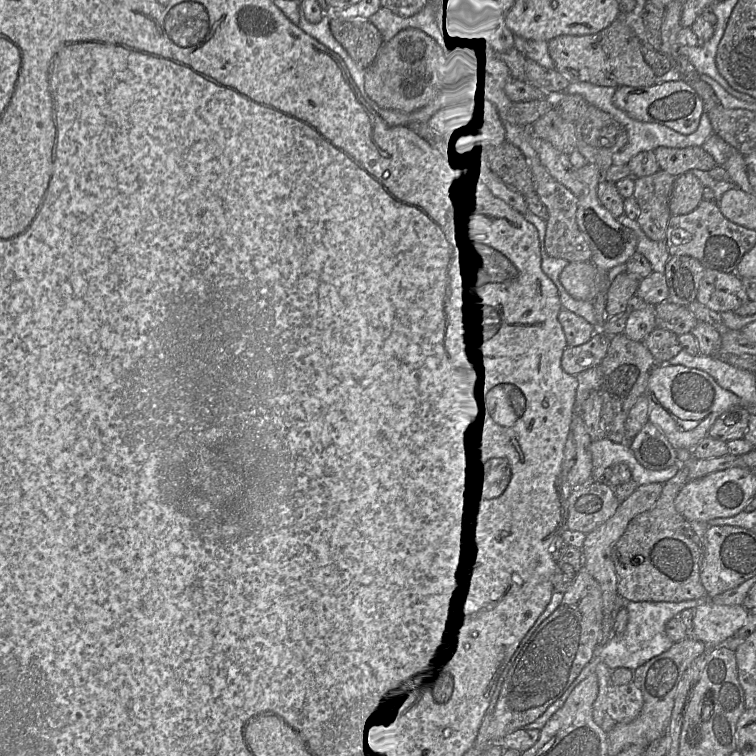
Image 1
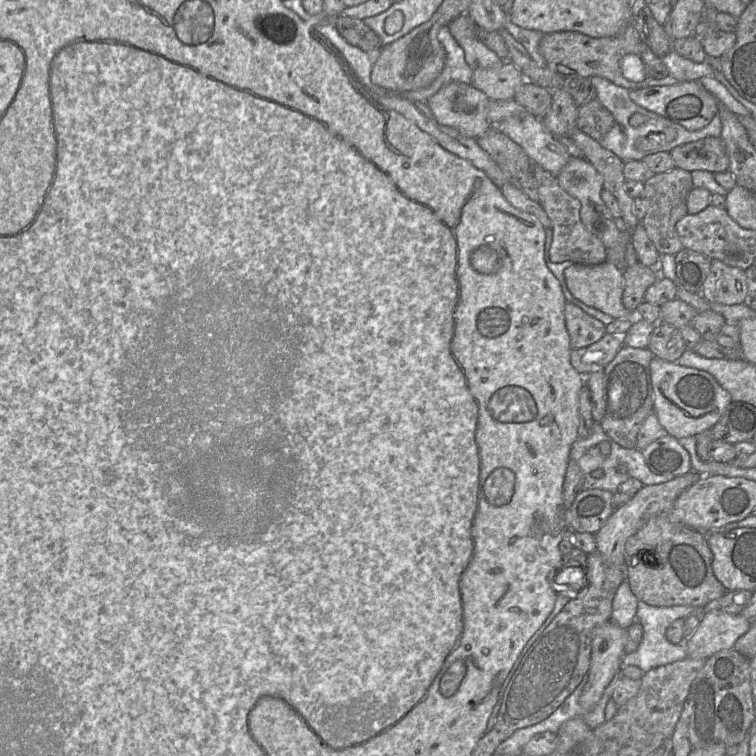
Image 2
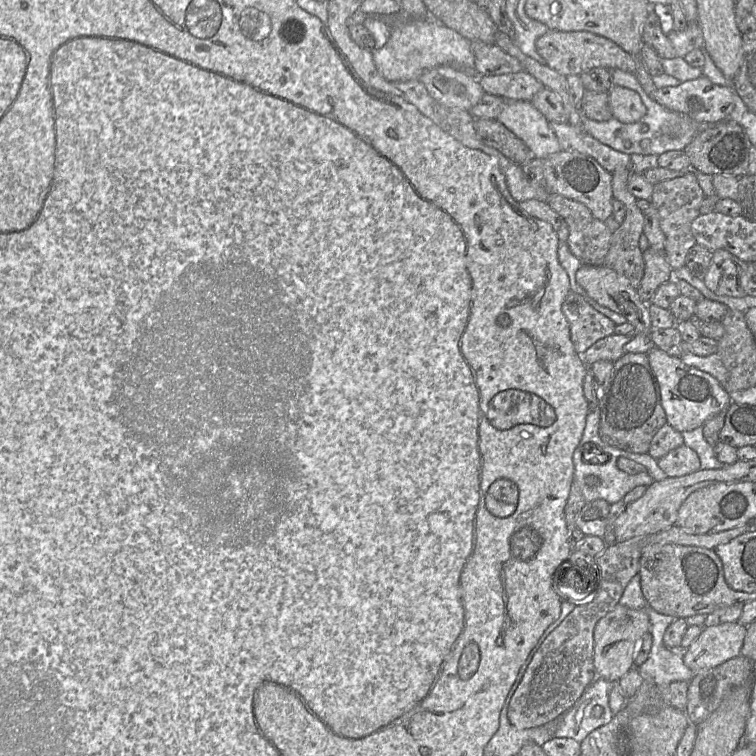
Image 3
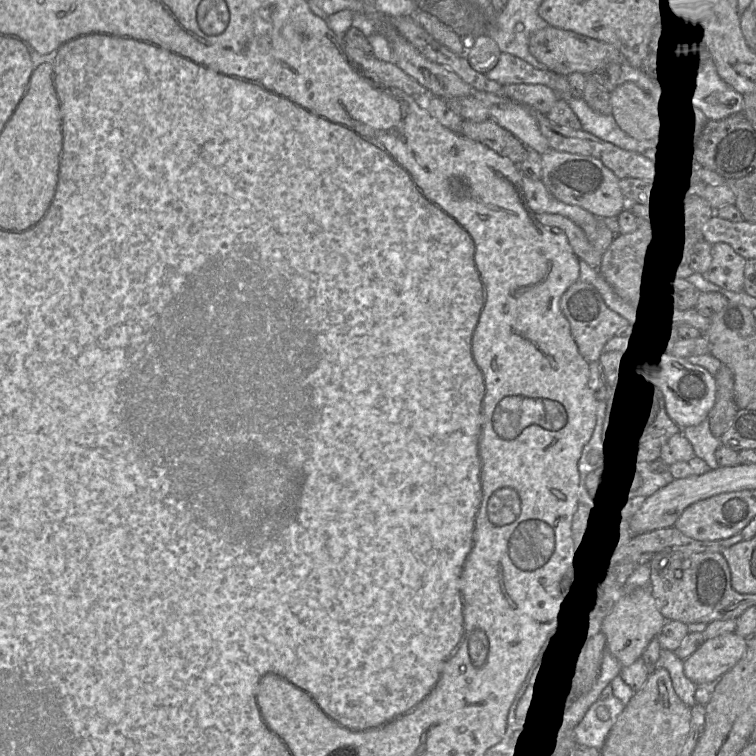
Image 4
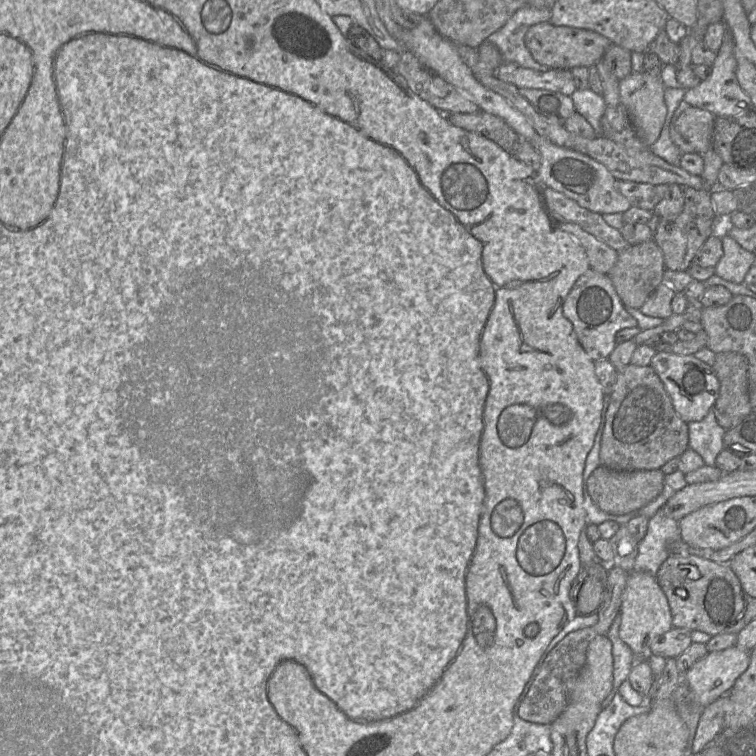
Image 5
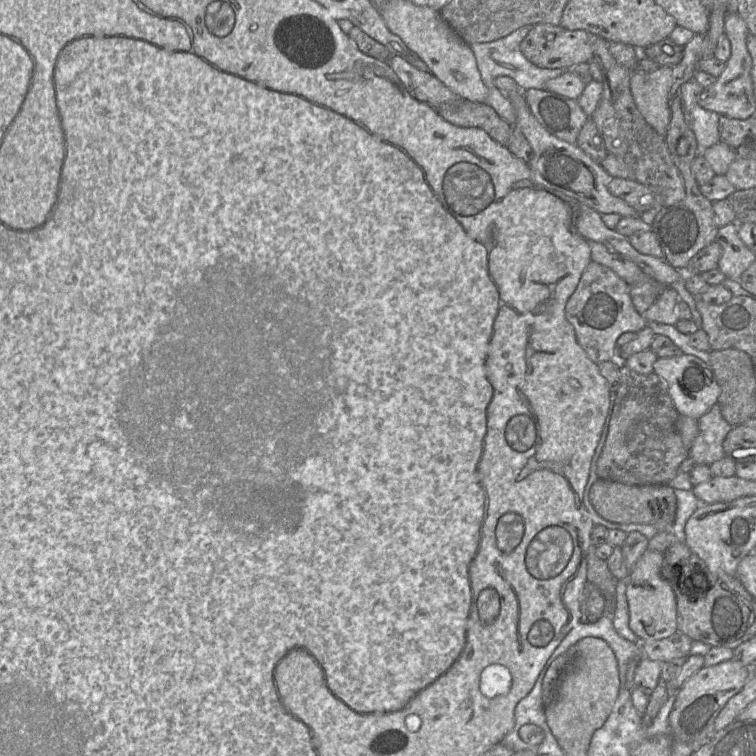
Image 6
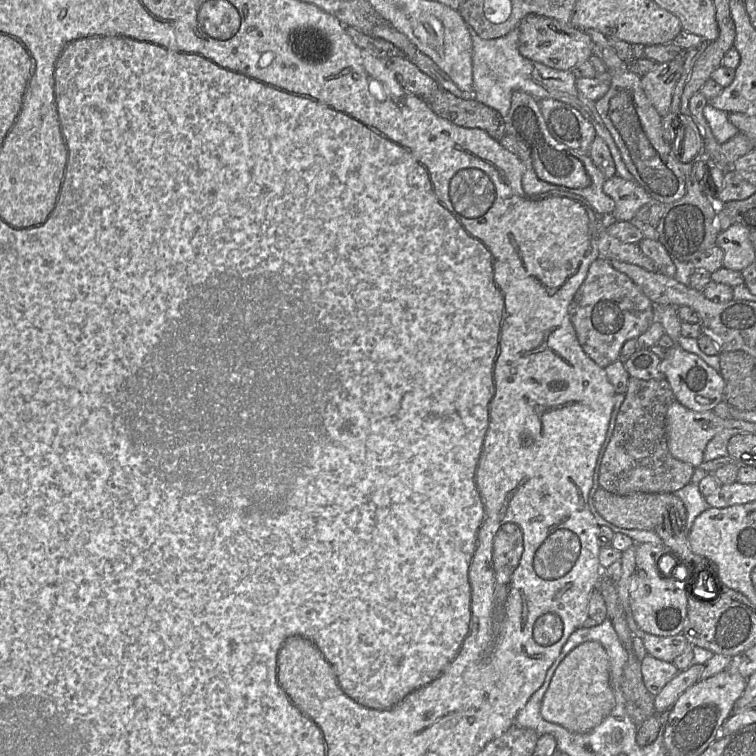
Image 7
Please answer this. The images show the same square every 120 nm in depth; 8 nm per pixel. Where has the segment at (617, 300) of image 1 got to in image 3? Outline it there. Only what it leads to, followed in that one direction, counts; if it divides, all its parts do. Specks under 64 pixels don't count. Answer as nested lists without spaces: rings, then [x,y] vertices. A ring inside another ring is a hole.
[[[648,248],[643,252],[643,259],[644,275],[637,291],[643,302],[651,303],[657,288],[673,279],[673,269],[663,252],[656,252]]]

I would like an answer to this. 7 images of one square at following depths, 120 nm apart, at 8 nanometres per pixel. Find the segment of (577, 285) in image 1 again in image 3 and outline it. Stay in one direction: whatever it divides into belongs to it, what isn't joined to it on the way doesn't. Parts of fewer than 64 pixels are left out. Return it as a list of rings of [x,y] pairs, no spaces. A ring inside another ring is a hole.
[[[584,265],[577,270],[576,281],[597,303],[624,316],[636,332],[651,335],[650,303],[641,300],[625,277],[604,265]]]

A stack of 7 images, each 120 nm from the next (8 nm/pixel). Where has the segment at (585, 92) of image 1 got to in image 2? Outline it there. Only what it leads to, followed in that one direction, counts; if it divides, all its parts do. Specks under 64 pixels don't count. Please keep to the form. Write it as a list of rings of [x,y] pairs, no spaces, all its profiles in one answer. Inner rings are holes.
[[[592,76],[591,82],[596,89],[596,99],[613,115],[617,124],[623,127],[624,117],[641,114],[647,119],[660,117],[645,108],[635,104],[629,97],[627,88],[599,76]]]

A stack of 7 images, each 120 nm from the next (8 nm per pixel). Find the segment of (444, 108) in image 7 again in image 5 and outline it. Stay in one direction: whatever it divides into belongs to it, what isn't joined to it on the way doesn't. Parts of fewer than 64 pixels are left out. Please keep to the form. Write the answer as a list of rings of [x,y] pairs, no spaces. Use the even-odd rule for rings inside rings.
[[[482,110],[445,115],[453,125],[481,134],[509,154],[515,154],[521,138],[502,118]]]

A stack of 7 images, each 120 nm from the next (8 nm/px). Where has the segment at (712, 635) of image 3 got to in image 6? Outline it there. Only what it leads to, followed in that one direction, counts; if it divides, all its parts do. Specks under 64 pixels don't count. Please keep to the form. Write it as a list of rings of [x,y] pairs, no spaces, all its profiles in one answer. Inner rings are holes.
[[[733,658],[713,666],[703,666],[693,674],[675,692],[675,703],[669,715],[673,739],[690,744],[694,751],[710,742],[715,737],[715,719],[728,700],[743,688],[750,668]]]

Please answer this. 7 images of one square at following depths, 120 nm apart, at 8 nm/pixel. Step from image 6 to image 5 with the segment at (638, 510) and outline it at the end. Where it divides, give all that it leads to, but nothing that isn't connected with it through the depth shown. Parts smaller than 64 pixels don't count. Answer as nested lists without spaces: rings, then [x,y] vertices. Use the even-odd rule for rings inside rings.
[[[600,465],[587,480],[587,489],[593,503],[602,511],[613,515],[628,514],[641,509],[653,501],[664,486],[665,474],[661,469],[619,471]]]

